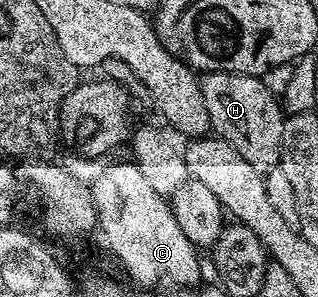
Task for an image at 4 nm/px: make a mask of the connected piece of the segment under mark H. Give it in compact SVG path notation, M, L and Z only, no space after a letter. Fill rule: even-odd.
M210 73L200 81L200 91L212 129L222 140L230 142L246 163L267 171L279 162L286 113L277 94L271 93L260 77L247 77L241 73Z

